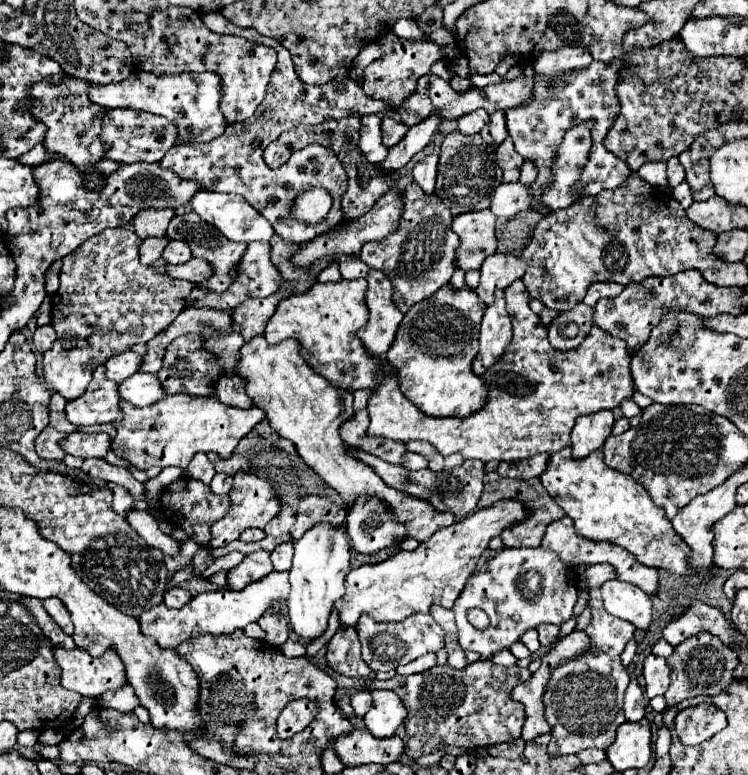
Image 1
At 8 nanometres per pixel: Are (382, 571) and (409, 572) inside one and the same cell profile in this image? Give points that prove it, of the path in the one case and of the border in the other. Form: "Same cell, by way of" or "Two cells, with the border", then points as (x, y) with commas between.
Same cell, by way of (395, 573)

